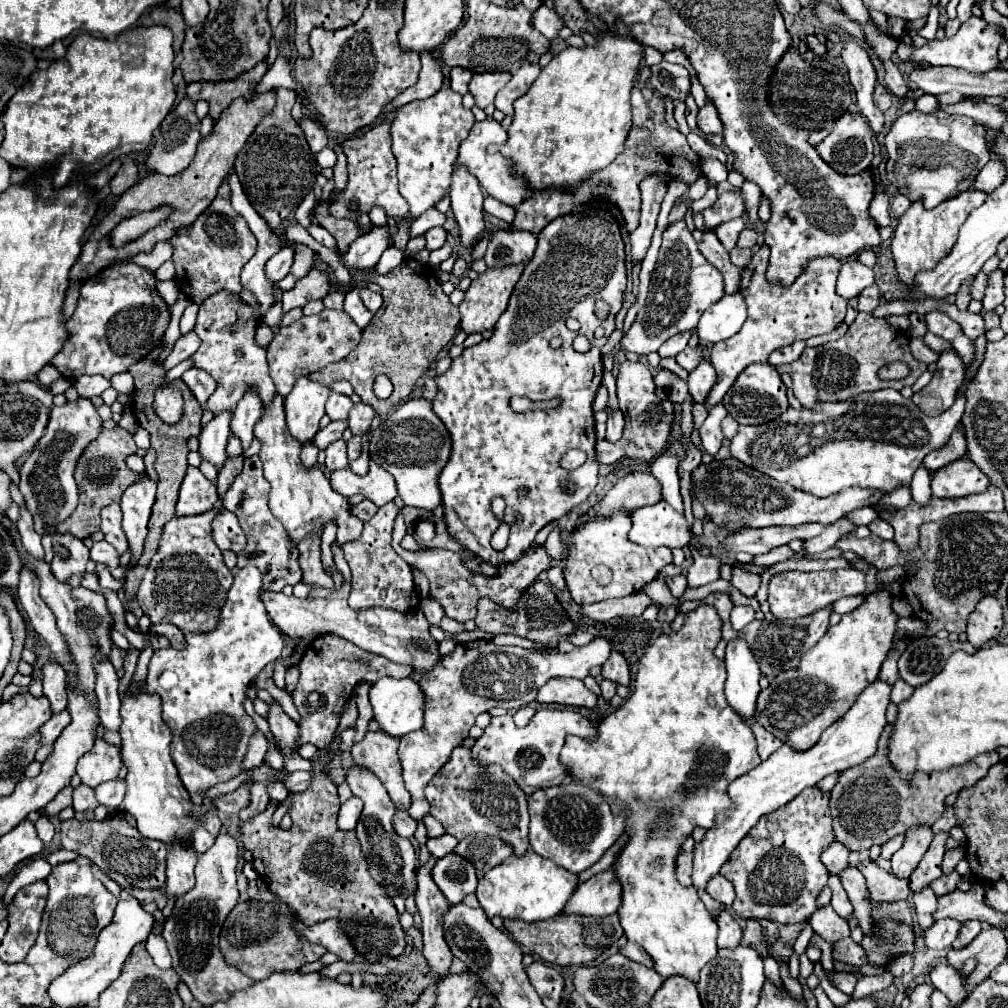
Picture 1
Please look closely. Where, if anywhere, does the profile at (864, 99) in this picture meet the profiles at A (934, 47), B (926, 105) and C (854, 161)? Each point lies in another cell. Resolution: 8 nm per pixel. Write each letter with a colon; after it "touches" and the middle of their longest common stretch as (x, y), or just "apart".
A: apart
B: apart
C: touches (867, 121)

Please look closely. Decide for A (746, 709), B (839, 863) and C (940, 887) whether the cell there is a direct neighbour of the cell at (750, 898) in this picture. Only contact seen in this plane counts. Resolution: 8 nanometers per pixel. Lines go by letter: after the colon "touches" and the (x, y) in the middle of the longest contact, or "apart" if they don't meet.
A: apart
B: touches (822, 861)
C: apart

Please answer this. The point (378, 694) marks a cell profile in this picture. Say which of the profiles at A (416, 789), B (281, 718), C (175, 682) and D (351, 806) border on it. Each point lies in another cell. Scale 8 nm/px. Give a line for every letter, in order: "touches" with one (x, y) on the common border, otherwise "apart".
A: touches (422, 711)
B: apart
C: apart
D: apart

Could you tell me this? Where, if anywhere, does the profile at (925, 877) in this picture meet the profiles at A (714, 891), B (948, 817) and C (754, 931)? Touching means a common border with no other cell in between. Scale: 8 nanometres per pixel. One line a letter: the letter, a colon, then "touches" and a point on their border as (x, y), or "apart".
A: apart
B: touches (941, 831)
C: apart

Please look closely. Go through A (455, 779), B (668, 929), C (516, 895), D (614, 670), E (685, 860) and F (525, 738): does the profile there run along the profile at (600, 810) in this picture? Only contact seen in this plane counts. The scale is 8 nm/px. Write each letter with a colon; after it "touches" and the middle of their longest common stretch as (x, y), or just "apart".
A: touches (529, 822)
B: touches (603, 798)
C: touches (553, 861)
D: apart
E: apart
F: touches (548, 787)

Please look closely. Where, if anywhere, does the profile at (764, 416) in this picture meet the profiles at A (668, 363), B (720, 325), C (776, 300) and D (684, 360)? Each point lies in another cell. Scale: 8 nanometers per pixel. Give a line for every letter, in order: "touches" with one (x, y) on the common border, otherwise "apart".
A: apart
B: apart
C: touches (738, 375)
D: apart

